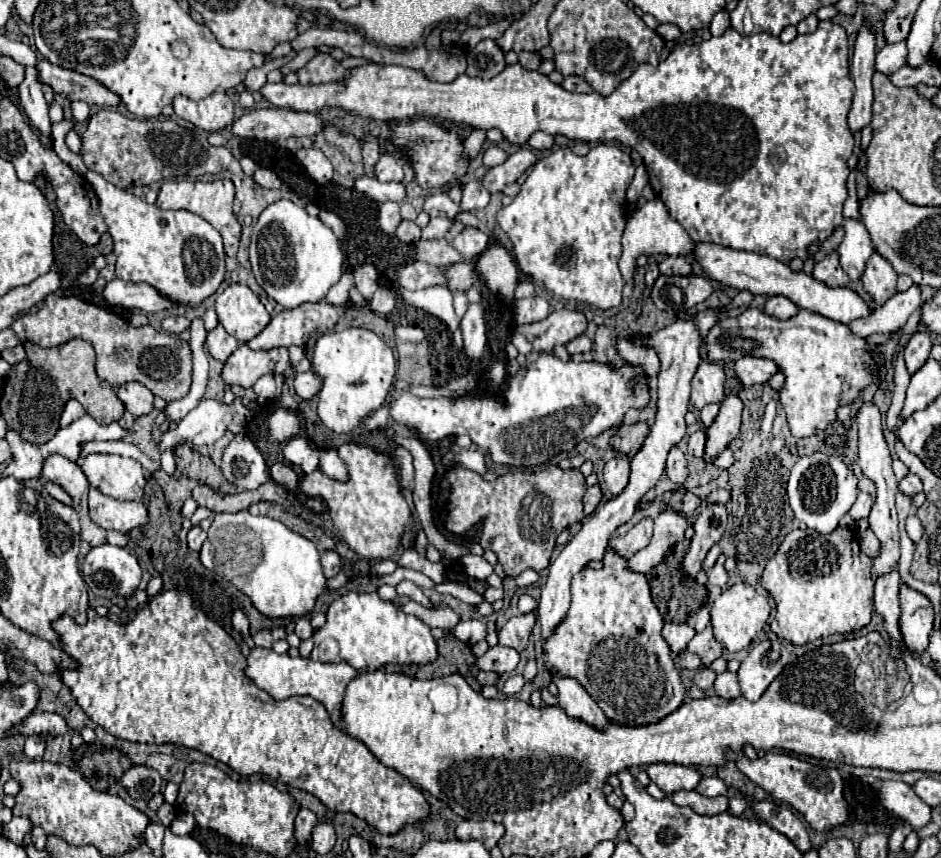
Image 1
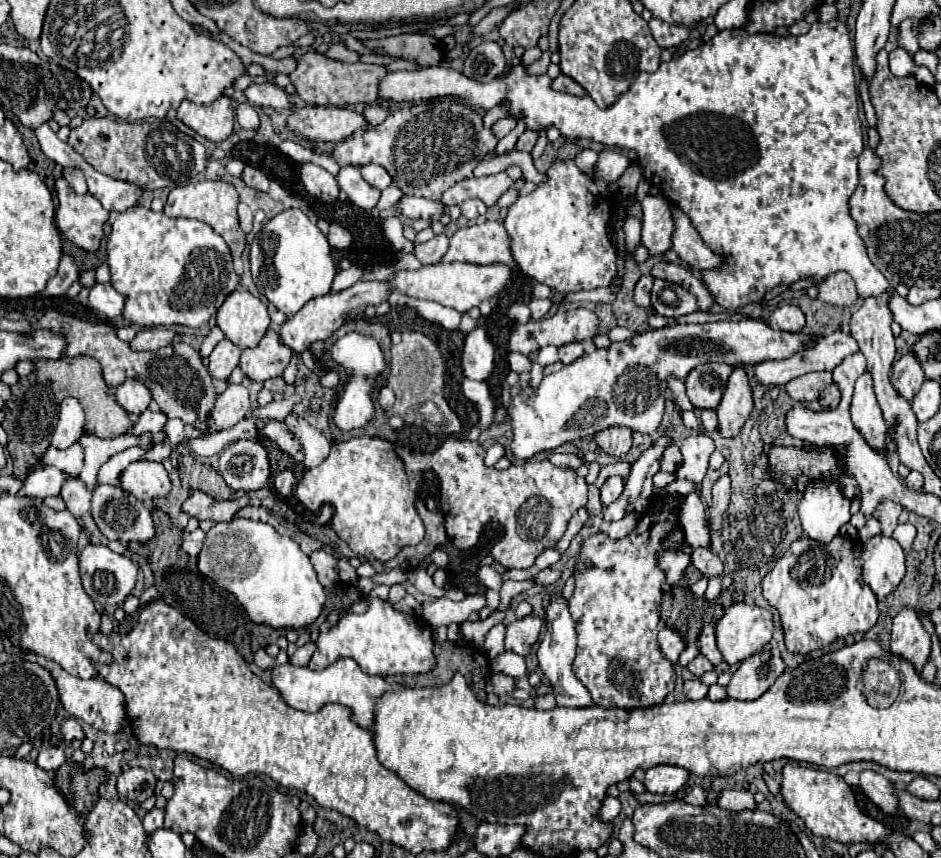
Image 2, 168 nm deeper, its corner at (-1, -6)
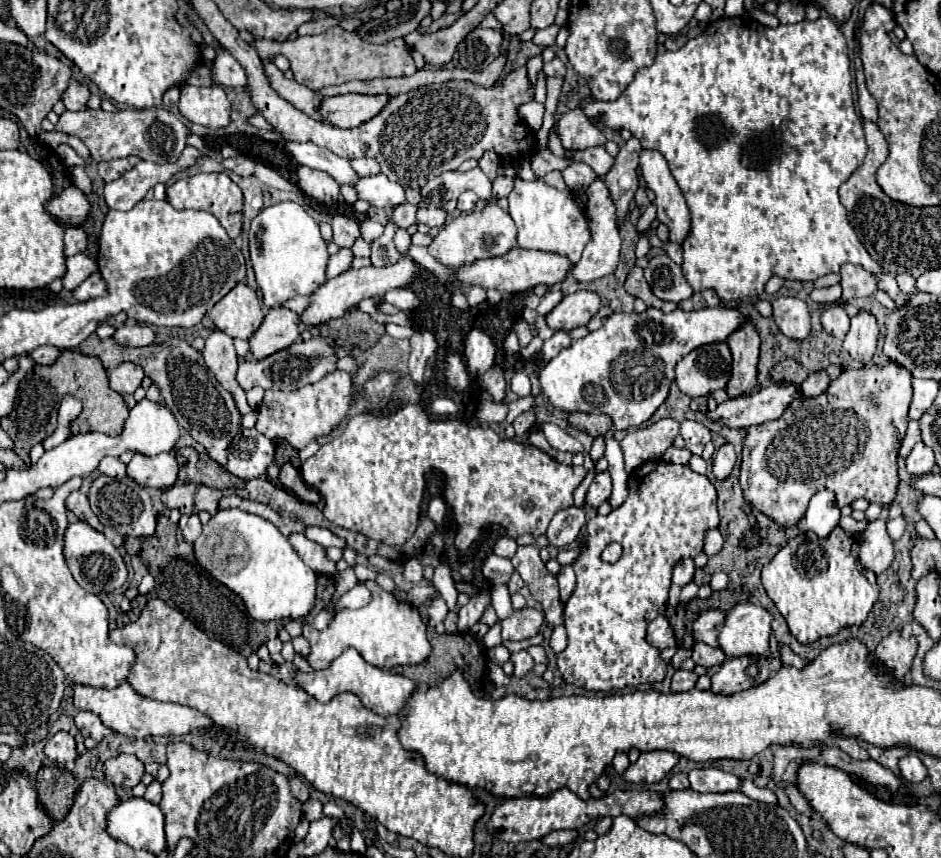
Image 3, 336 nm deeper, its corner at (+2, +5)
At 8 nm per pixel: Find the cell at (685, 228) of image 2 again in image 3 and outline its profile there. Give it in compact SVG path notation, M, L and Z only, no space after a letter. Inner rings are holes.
M641 150L639 166L647 186L655 192L655 206L659 222L667 224L671 234L669 240L681 244L687 236L689 226L689 210L685 198L667 166L667 160L659 150Z

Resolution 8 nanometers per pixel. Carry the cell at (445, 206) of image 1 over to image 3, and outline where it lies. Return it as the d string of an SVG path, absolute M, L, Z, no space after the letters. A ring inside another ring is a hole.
M385 174L359 178L353 188L357 190L357 198L369 202L375 208L393 208L405 202L405 190L397 182L387 180Z

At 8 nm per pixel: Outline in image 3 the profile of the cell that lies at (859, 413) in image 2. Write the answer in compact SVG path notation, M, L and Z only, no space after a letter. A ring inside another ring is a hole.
M861 310L859 314L851 316L851 328L843 340L843 348L851 354L851 358L857 358L859 362L867 364L877 346L879 338L879 326L875 316L869 310Z

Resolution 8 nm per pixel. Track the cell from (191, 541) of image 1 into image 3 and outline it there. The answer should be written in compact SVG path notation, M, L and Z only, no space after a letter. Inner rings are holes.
M193 514L193 516L189 516L187 526L183 528L183 538L185 538L185 542L195 542L195 538L199 534L201 534L201 520L197 514Z

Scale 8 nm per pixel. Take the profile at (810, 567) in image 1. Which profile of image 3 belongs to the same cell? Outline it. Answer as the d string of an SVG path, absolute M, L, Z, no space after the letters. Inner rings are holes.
M839 526L825 540L813 532L795 536L763 568L761 578L769 598L801 644L833 636L853 624L861 626L879 596L875 574L865 570L859 562L859 542L847 536Z

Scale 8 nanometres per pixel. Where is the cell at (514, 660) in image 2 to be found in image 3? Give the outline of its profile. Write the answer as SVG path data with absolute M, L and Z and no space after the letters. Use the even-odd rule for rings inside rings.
M519 650L519 652L511 654L511 660L513 660L513 664L515 664L515 672L513 672L515 678L523 678L523 676L525 676L527 672L531 672L533 666L535 666L533 658L531 658L525 650Z

